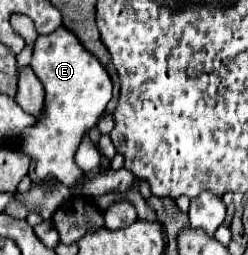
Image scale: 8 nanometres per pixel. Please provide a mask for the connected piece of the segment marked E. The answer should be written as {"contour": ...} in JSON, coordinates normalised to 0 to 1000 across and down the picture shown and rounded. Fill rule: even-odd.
{"contour":[[[262,106],[149,145],[125,271],[181,341],[181,412],[165,451],[149,451],[141,490],[69,537],[69,584],[141,631],[141,686],[157,710],[230,702],[238,718],[294,733],[327,694],[327,671],[294,639],[294,608],[448,396],[448,310],[423,263]]]}

